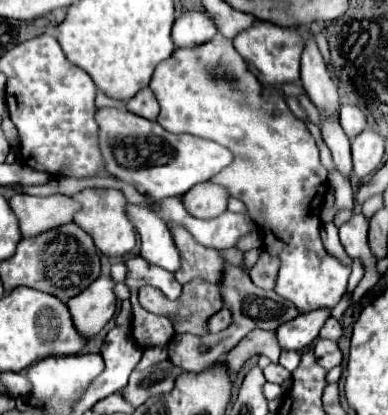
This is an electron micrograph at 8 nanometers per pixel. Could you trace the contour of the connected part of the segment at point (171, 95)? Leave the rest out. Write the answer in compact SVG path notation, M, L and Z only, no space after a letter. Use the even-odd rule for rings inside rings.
M215 35L209 43L193 49L175 49L169 59L157 65L149 87L161 105L157 123L163 125L163 129L171 133L191 133L205 137L235 153L235 165L223 169L223 173L217 173L211 181L225 185L233 197L241 199L251 219L261 225L265 235L265 251L281 261L275 291L281 297L293 301L305 313L321 307L333 309L347 289L351 267L343 265L337 257L327 253L321 243L319 209L327 193L327 169L319 161L319 149L307 125L289 111L283 91L271 91L257 83L257 77L249 71L247 63L233 47L233 41L223 35Z

